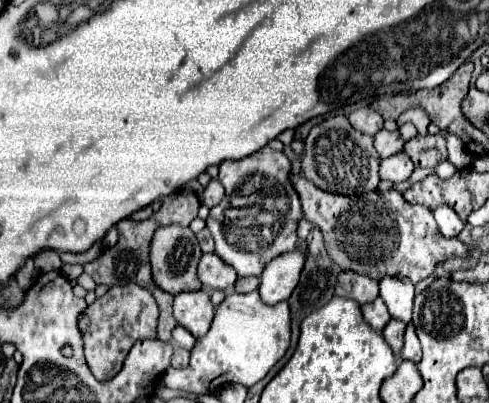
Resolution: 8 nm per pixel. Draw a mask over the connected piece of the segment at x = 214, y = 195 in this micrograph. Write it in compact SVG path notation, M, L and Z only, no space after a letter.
M212 179L212 181L208 183L208 187L204 189L204 193L202 193L202 205L214 207L216 203L220 203L222 197L224 197L224 187L220 185L218 179Z

